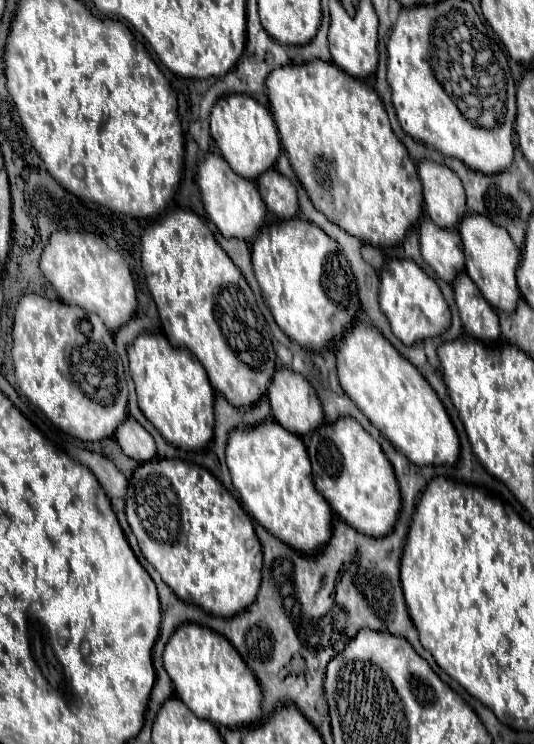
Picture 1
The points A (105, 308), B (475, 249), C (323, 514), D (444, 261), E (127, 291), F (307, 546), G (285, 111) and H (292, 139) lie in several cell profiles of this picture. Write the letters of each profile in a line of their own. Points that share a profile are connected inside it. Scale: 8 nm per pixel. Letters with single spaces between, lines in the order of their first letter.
A E
B
C F
D
G H

